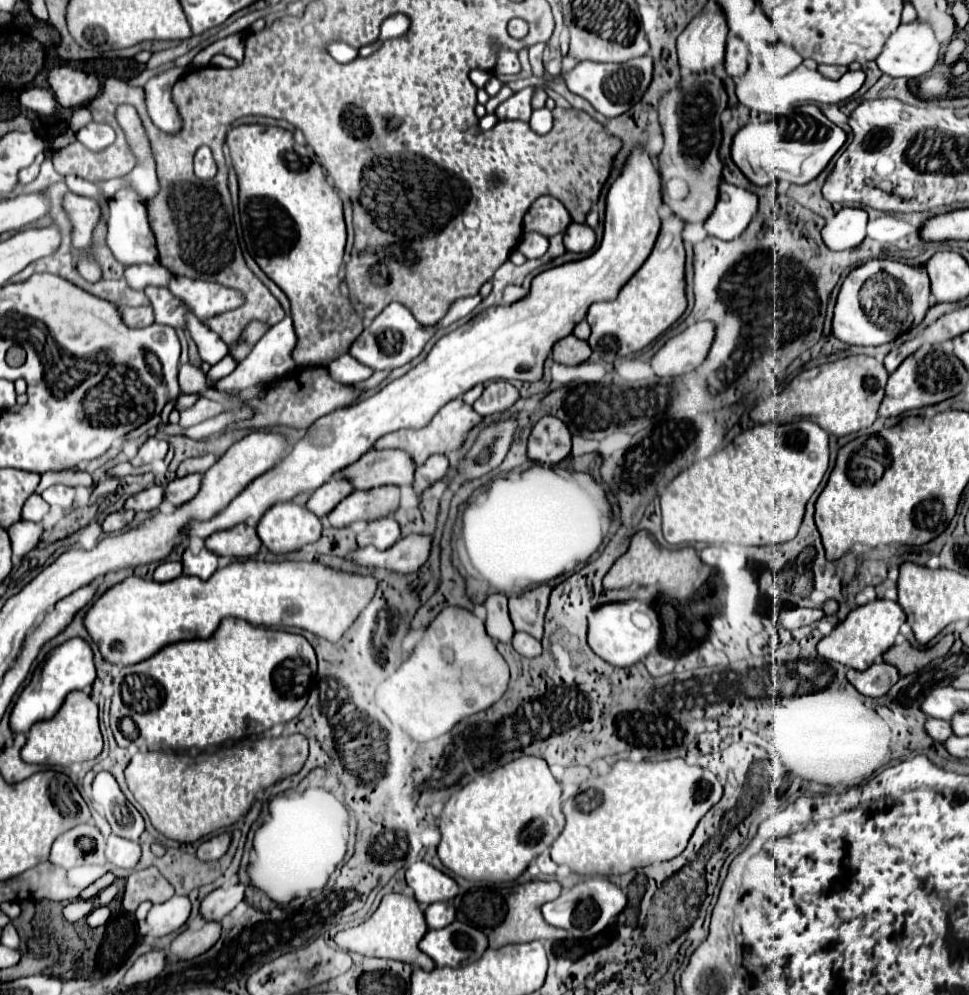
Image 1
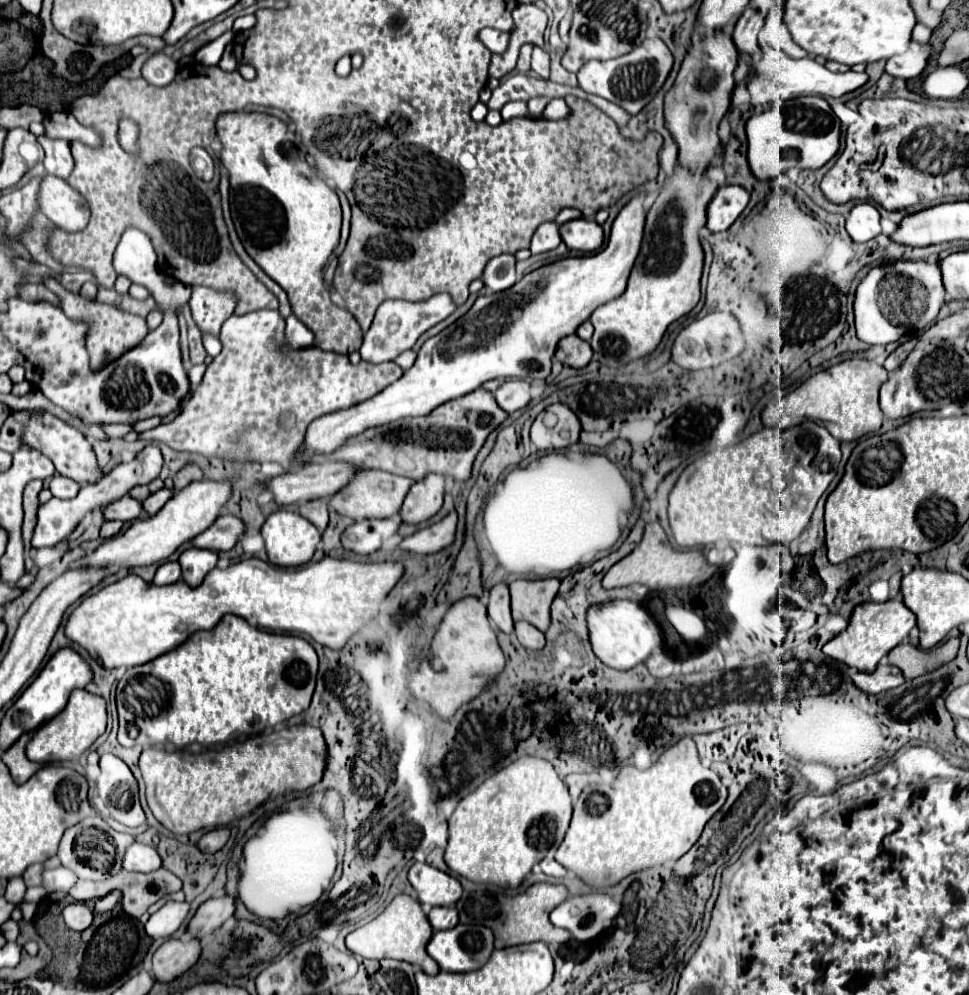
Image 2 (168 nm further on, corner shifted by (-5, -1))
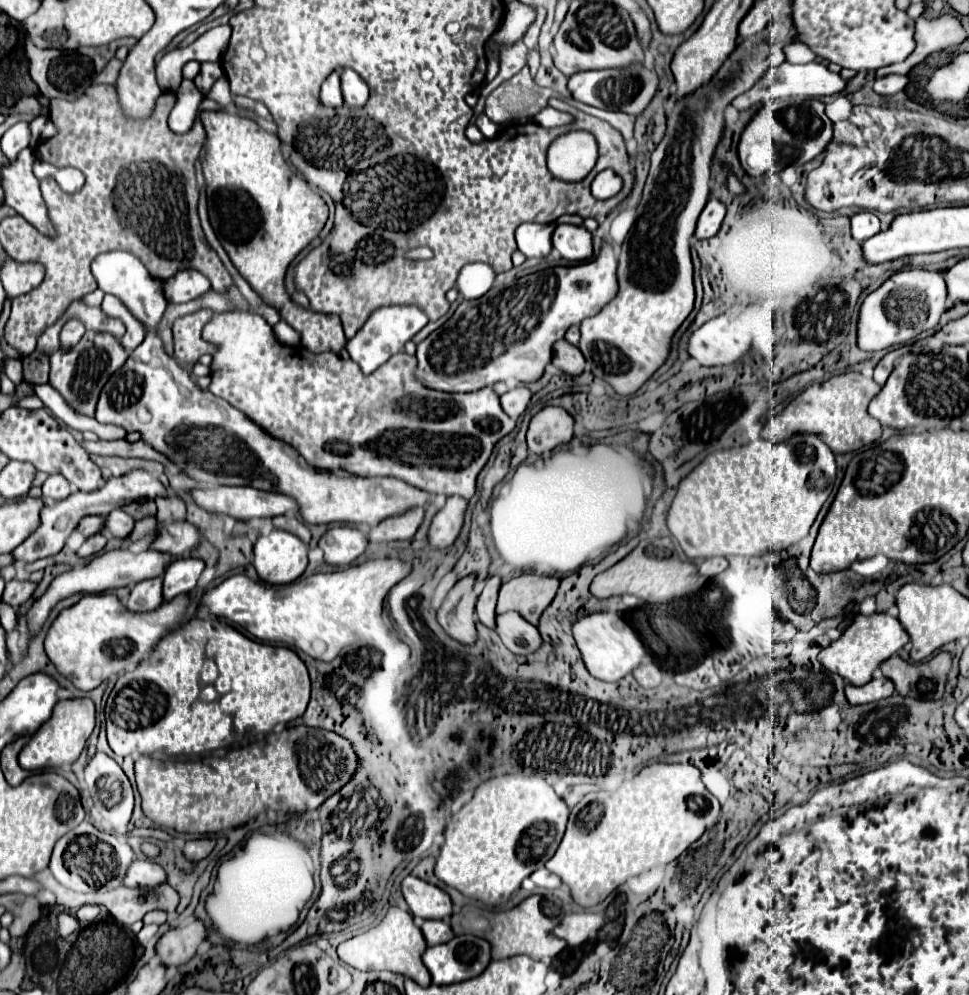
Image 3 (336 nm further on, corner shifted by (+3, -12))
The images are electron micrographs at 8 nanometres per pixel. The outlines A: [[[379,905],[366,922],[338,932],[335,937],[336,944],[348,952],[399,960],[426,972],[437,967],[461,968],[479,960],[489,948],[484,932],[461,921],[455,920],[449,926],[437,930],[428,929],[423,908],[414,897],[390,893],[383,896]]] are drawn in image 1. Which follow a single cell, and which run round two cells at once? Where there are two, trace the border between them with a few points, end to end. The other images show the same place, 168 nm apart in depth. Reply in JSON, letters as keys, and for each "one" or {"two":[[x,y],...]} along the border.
{"A":{"two":[[429,929],[419,940],[418,947],[437,966]]}}

